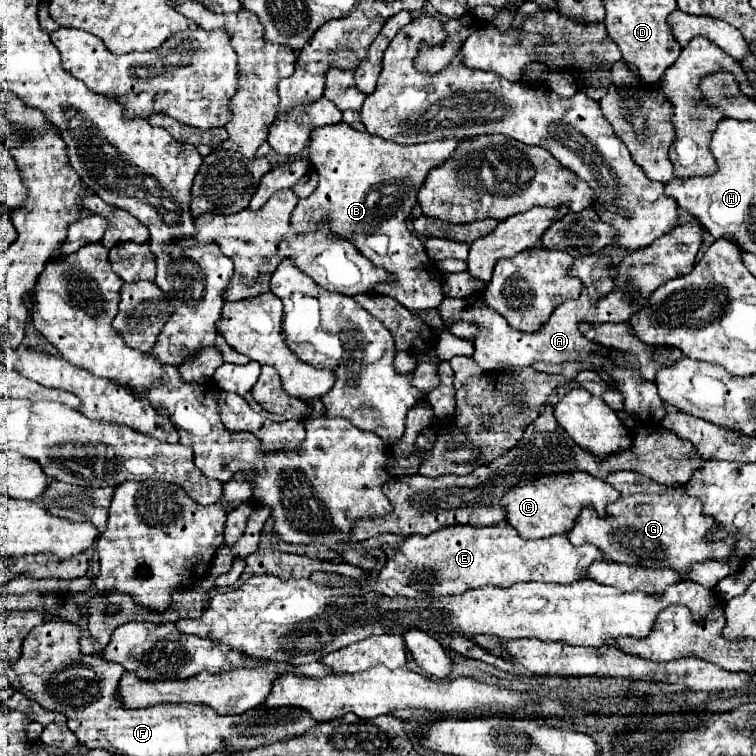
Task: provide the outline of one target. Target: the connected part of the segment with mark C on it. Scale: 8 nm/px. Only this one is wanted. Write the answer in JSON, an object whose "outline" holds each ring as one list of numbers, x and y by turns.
{"outline":[[570,472,562,476,540,476,536,480,522,480,518,488,510,488,506,496,502,496,502,508,506,508,508,524,518,530,522,538,544,538,552,534,566,534,582,508,594,508,600,516,604,516,606,504,614,502,620,494,610,488,598,476,586,476,586,472]]}

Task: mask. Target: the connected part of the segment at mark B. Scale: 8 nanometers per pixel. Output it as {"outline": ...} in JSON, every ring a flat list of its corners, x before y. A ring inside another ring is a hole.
{"outline":[[338,122,334,126,326,128,316,128,310,134,310,162,312,168,318,172,318,188,306,198,300,200,300,204,292,212,292,228,296,228,298,234,314,232,322,222,328,224,330,230,338,234,338,238,350,240,358,252,362,252,374,266,384,268,394,276,392,282,382,282,374,286,376,294,390,296,398,300,404,308,410,312,420,312,420,310,430,310,436,308,444,294,442,294,442,274,432,268,428,262,424,244,408,230,406,220,412,212,412,206,416,204,416,192,424,184,428,172,436,166,440,166,450,154,456,150,458,140,436,140,436,142,426,142,426,144,414,144,414,146,400,146,390,140,372,136,368,132,358,132,352,126],[376,236,386,236,386,246,378,248,374,242,378,240]]}

